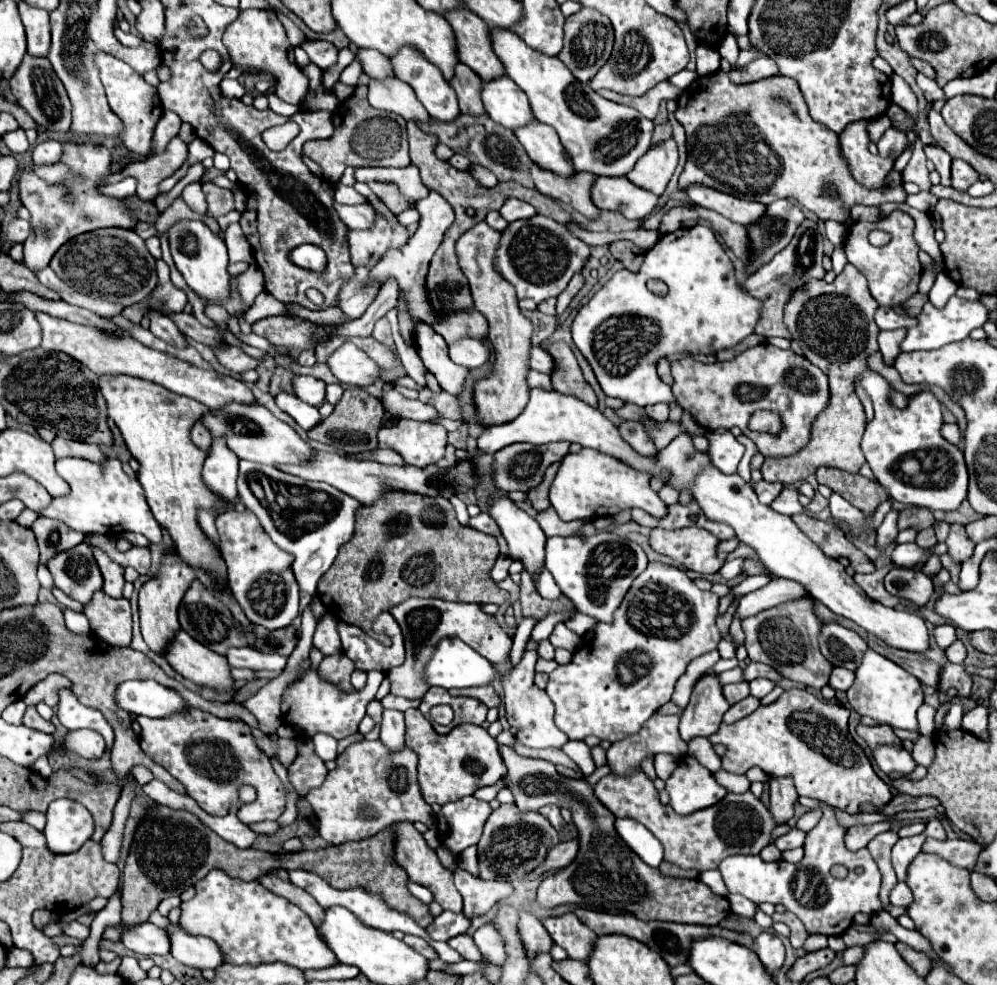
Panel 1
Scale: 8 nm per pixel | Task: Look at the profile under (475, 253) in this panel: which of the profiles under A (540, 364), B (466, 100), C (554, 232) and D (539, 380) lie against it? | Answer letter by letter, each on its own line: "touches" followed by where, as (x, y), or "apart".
A: touches (528, 358)
B: apart
C: touches (498, 272)
D: touches (526, 380)

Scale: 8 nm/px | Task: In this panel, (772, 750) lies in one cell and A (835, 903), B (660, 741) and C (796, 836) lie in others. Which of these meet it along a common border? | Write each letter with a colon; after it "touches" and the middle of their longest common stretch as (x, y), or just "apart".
A: touches (829, 803)
B: apart
C: apart

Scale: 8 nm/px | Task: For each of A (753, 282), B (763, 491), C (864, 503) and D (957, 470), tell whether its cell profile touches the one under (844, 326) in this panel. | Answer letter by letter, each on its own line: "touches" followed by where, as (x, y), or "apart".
A: touches (789, 301)
B: touches (774, 481)
C: touches (836, 467)
D: touches (860, 444)

